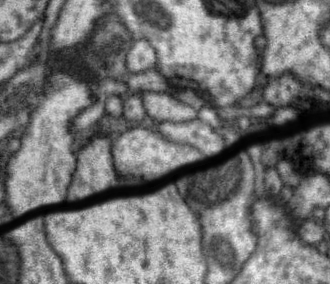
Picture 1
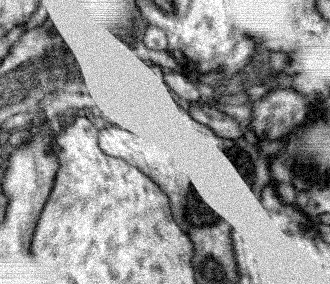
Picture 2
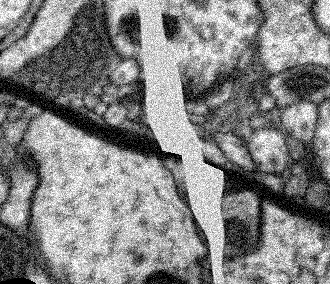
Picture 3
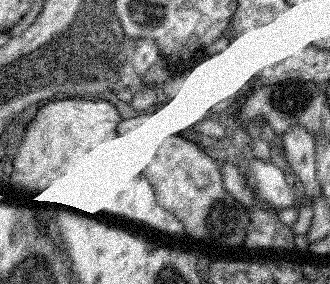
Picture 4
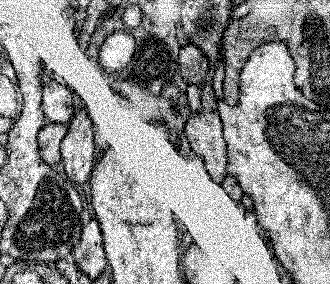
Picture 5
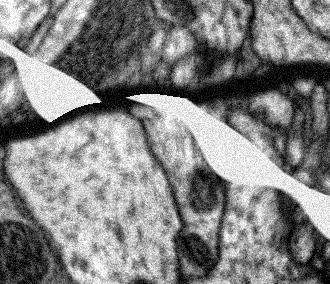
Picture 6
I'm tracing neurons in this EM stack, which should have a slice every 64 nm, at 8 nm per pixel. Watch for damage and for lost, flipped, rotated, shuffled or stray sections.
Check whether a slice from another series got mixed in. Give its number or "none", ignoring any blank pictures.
5

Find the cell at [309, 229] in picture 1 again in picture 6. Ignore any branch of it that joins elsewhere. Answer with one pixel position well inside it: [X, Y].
[303, 248]

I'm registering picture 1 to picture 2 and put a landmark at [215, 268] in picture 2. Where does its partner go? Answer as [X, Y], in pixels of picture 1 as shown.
[221, 244]

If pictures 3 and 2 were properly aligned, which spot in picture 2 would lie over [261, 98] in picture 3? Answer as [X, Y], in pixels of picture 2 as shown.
[270, 72]

